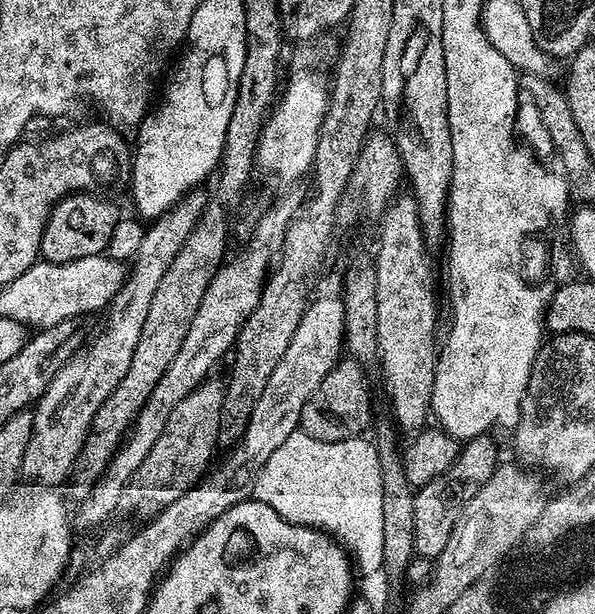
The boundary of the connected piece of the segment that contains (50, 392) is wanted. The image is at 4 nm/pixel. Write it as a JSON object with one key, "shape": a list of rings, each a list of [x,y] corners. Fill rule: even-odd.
{"shape":[[[192,191],[166,216],[160,216],[144,231],[141,250],[137,250],[126,273],[126,280],[106,309],[107,321],[104,322],[103,329],[96,334],[92,344],[90,341],[86,347],[76,352],[71,361],[51,379],[46,391],[34,405],[34,426],[20,468],[23,478],[27,477],[35,480],[31,482],[55,488],[70,474],[71,468],[73,472],[97,410],[103,405],[105,398],[109,398],[117,382],[125,378],[125,370],[129,370],[129,362],[133,362],[137,338],[141,338],[145,318],[149,316],[149,302],[153,302],[153,294],[157,294],[157,286],[161,284],[165,270],[169,270],[185,238],[189,238],[195,223],[203,215],[208,199],[206,191]]]}

